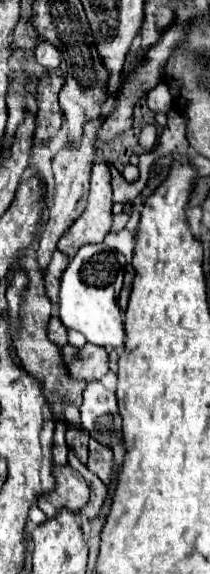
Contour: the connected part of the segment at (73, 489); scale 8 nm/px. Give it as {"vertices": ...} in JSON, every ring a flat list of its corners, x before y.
{"vertices":[[68,464,54,466,54,478,56,478,54,492,38,496,38,506,48,518,54,518,60,508,70,508,72,512,76,512,88,502,90,488,86,480]]}

